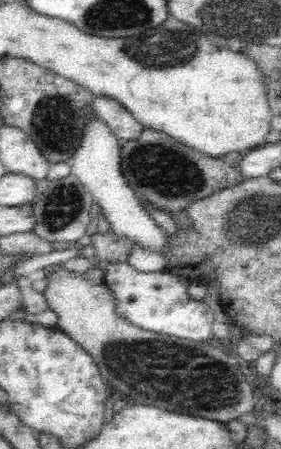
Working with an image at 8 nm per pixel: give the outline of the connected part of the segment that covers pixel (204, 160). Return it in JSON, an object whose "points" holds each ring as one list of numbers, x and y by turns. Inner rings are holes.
{"points":[[144,127,138,138,124,142,120,148,120,162,124,178,135,190,135,194,144,202,162,209,178,220,181,226,189,226,186,208,191,202,199,201,222,190,234,186,236,180,246,178,239,171,240,154,232,152,220,158,208,158,184,144,178,144,174,138,168,138,162,132]]}

